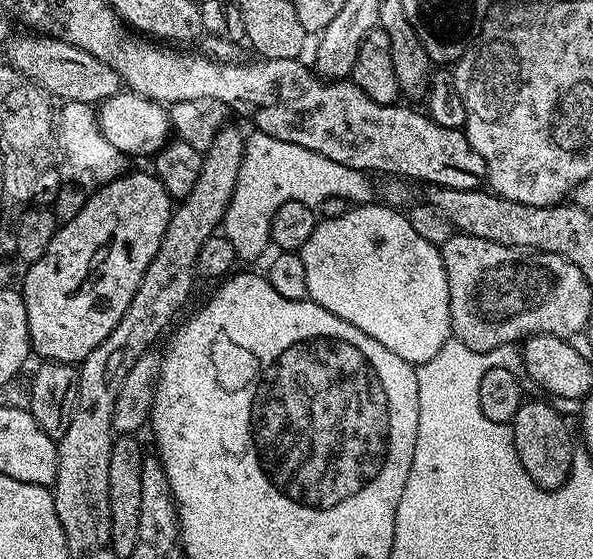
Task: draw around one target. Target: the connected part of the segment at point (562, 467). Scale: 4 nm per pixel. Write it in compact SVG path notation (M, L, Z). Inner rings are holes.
M523 399L520 410L516 410L512 421L514 445L524 470L528 470L540 488L561 488L570 476L576 449L574 440L570 437L570 428L566 425L567 417L557 407L553 408L549 399L546 400Z

